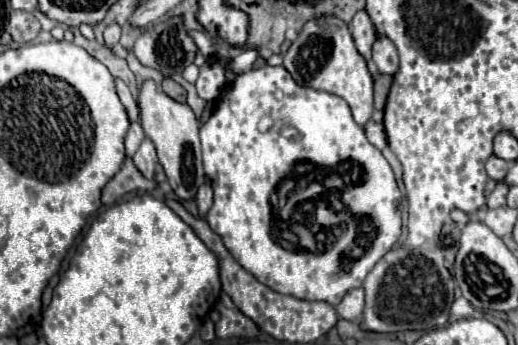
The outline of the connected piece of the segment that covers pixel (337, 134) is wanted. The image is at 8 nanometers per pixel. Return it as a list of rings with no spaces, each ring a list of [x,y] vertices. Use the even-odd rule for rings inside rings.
[[[243,50],[239,56],[233,58],[233,62],[229,64],[229,68],[233,72],[237,72],[233,88],[221,98],[217,110],[211,114],[211,118],[205,124],[201,124],[201,130],[199,130],[201,148],[203,148],[203,166],[205,166],[205,174],[211,182],[213,194],[215,194],[213,206],[207,212],[207,224],[211,226],[211,230],[215,234],[219,234],[223,238],[223,244],[231,252],[231,256],[247,272],[251,272],[261,284],[269,286],[271,290],[275,290],[279,294],[291,294],[291,296],[301,298],[301,300],[319,300],[319,302],[329,302],[331,306],[337,306],[349,290],[363,286],[363,280],[373,270],[373,266],[397,244],[397,240],[401,236],[401,192],[399,192],[399,186],[395,182],[395,176],[393,176],[389,162],[383,158],[381,150],[377,150],[367,140],[365,130],[355,124],[351,110],[343,98],[329,94],[329,92],[319,92],[319,90],[295,84],[295,80],[291,78],[291,74],[283,66],[267,66],[265,64],[263,68],[253,70],[255,54],[257,54],[257,50]],[[263,116],[275,118],[275,124],[267,132],[259,132],[259,120]],[[283,128],[297,130],[297,136],[291,136],[291,138],[281,136]],[[287,178],[295,180],[295,190],[289,192],[285,206],[277,206],[273,202],[273,196]]]

